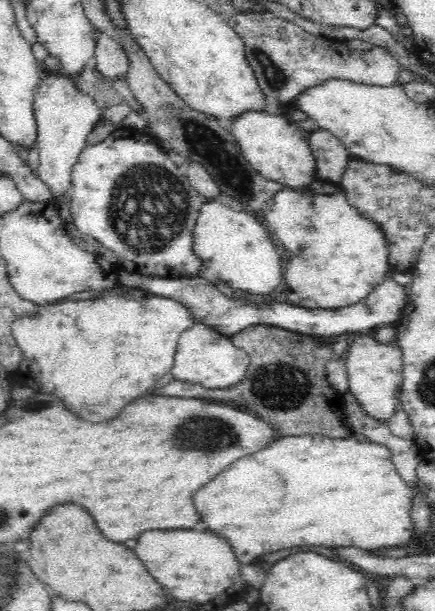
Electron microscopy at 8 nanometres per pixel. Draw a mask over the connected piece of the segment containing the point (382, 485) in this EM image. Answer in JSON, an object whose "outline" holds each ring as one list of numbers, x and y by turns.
{"outline":[[302,434,277,436,266,449,242,457,220,471,210,483,196,489,190,499,204,529,228,541,240,565,254,565,262,555,268,557,272,553,276,557,276,553,286,553,284,549,310,549,310,545,314,545,312,549,357,547,370,552,379,547,406,546,412,531,408,509,414,494,395,472,385,447,361,443,354,435,330,438]]}

